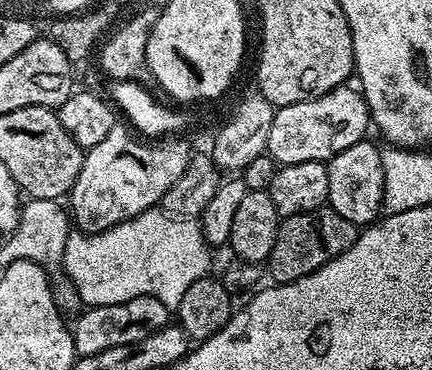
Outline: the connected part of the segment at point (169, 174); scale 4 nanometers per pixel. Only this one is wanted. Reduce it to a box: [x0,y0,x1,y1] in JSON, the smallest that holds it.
[70,125,193,234]

